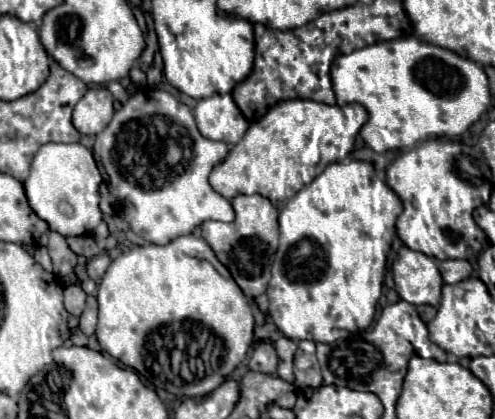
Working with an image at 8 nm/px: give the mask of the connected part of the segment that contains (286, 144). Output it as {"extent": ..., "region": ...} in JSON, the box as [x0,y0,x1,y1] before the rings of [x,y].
{"extent":[210,98,368,202],"region":[[[302,98],[278,102],[262,122],[254,122],[248,128],[226,160],[212,170],[210,186],[228,200],[238,194],[262,194],[272,202],[280,202],[304,184],[310,184],[328,164],[344,160],[354,148],[354,138],[366,120],[368,112],[360,104],[346,104],[342,108]]]}

